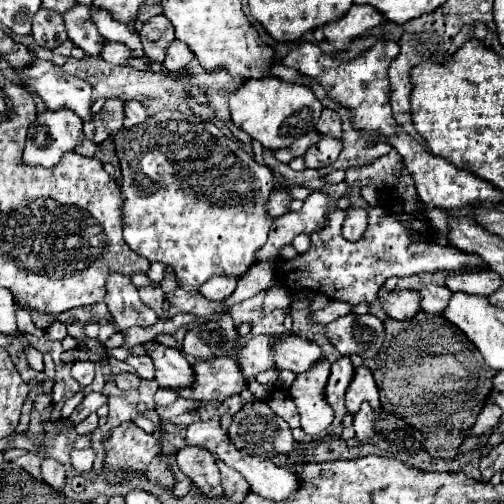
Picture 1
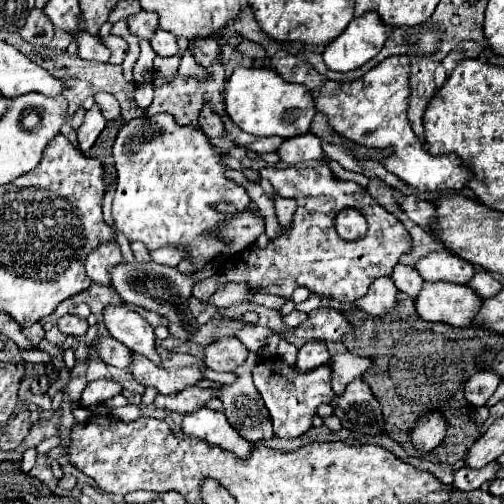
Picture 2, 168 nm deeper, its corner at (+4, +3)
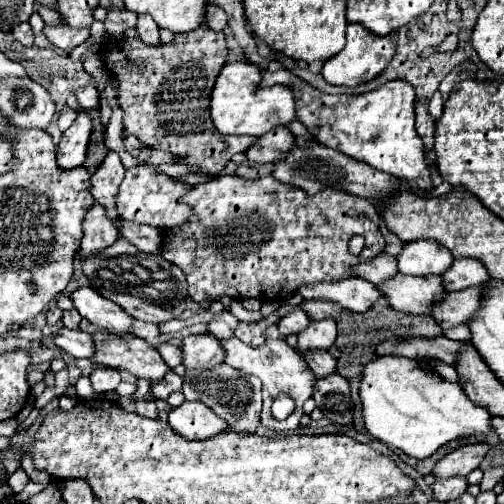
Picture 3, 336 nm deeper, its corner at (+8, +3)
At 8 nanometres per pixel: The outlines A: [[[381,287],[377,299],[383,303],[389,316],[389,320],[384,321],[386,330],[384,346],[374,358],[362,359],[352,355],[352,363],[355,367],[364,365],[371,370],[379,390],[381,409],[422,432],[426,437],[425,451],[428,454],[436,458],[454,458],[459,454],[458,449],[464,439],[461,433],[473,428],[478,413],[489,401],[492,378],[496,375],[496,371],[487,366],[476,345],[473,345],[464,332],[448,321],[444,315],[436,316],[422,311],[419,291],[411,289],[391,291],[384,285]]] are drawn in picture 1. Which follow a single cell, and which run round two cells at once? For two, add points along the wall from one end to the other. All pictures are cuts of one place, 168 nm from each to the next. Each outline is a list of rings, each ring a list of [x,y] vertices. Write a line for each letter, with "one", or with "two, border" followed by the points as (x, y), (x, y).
A: two, border (421, 311), (418, 311), (410, 319), (389, 318)

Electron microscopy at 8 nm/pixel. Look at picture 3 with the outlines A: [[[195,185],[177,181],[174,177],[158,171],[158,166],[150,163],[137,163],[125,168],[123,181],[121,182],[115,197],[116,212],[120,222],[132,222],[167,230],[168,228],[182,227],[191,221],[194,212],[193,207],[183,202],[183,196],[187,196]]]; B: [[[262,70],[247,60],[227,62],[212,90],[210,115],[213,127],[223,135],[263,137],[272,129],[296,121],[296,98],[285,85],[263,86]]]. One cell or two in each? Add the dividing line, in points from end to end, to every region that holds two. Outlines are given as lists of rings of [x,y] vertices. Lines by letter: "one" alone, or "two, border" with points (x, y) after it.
A: one
B: one

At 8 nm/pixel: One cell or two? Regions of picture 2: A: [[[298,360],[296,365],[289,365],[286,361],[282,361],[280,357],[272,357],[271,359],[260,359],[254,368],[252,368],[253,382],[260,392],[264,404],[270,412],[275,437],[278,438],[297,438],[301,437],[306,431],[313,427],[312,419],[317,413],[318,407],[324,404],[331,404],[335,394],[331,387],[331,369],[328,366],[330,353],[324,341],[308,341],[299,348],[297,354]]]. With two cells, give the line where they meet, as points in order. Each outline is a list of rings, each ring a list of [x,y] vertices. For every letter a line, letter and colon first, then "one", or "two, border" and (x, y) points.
A: two, border (326, 364), (320, 364), (307, 371), (301, 371), (295, 366)

